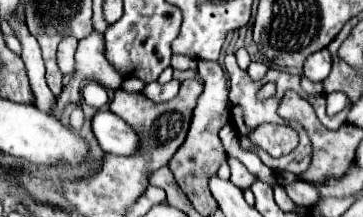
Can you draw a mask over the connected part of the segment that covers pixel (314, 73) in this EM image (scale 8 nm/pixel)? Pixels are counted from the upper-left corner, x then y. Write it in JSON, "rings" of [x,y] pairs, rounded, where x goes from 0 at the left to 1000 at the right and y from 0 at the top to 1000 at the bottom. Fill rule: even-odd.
{"rings":[[[893,221],[848,258],[848,276],[837,286],[837,350],[854,378],[887,378],[909,341],[909,313],[915,313],[915,267],[909,240]]]}

